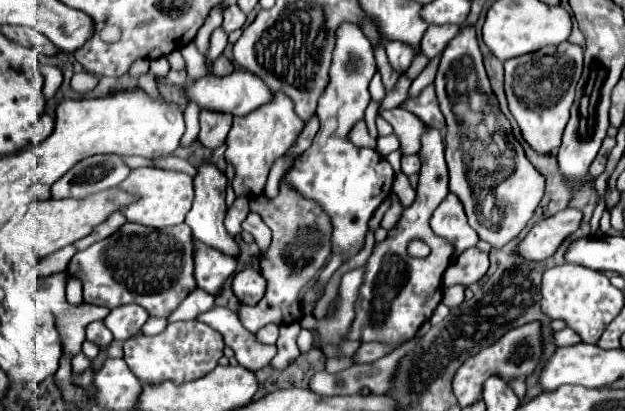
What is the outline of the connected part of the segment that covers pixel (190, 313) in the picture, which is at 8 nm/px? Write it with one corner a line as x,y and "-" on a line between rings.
196,288
194,292
190,292
186,296
184,302
180,302
180,306
168,316
170,322
176,320
194,320
198,318
202,312
209,311
215,304
215,297
210,294
204,294
204,290

